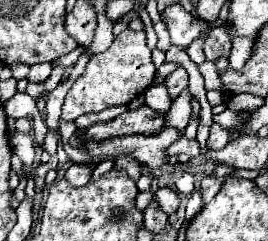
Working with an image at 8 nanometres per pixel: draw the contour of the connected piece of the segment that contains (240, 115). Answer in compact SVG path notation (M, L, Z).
M225 109L221 115L215 115L213 121L223 125L225 129L235 129L247 117L249 117L249 111L229 111L229 109Z

